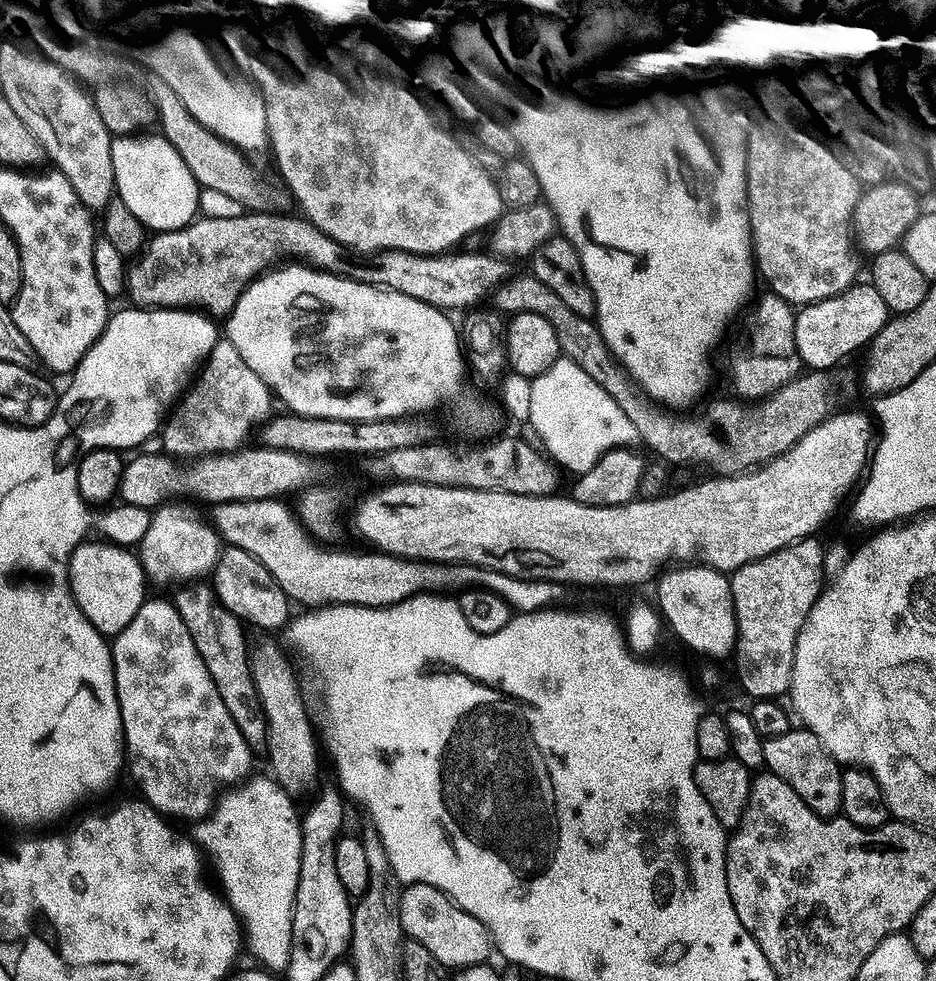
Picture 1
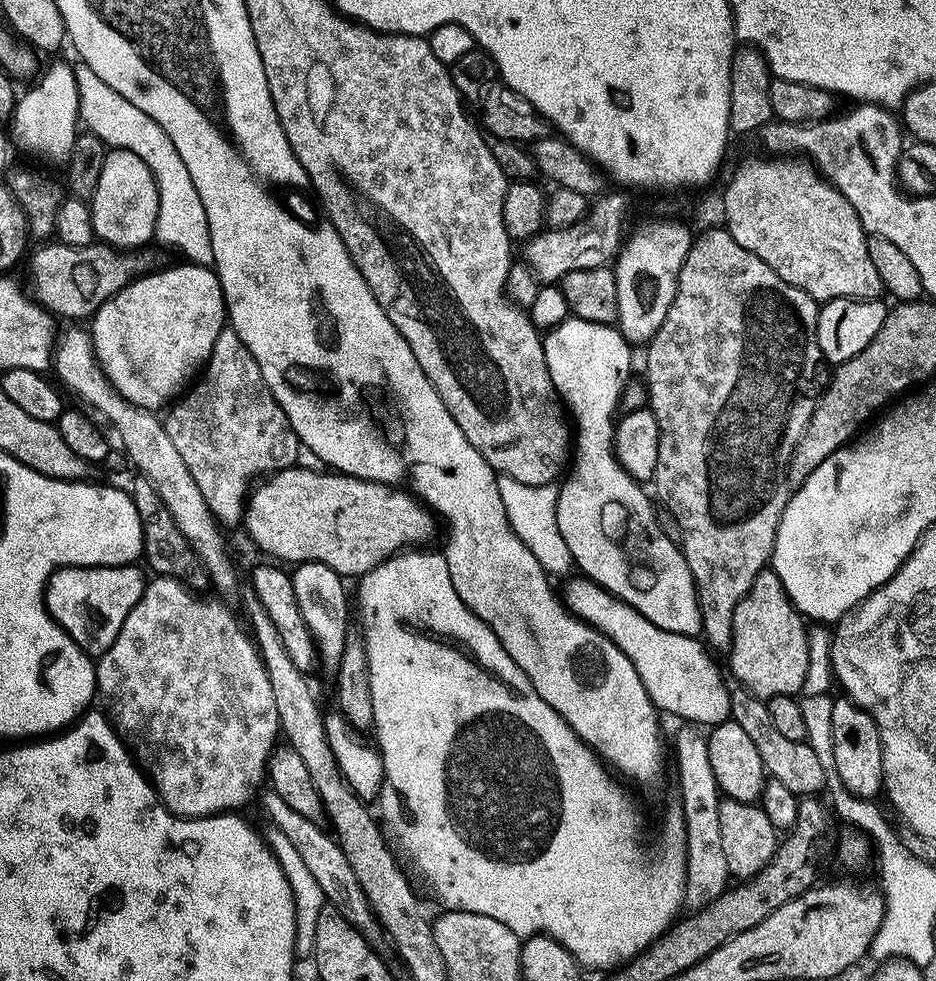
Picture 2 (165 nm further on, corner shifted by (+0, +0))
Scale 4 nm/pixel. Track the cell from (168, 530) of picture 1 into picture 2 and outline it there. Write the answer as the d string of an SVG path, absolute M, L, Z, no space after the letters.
M231 326L225 327L224 332L214 343L211 360L206 364L207 370L204 381L196 389L193 387L175 405L177 408L169 414L168 420L166 416L163 425L170 434L170 442L174 442L178 454L182 454L194 482L198 482L198 490L202 490L202 498L206 498L212 515L221 525L239 525L243 521L246 501L253 487L252 480L259 481L261 478L293 467L298 460L301 442L296 436L296 431L290 426L282 406L273 398L272 391L266 386L258 362Z

